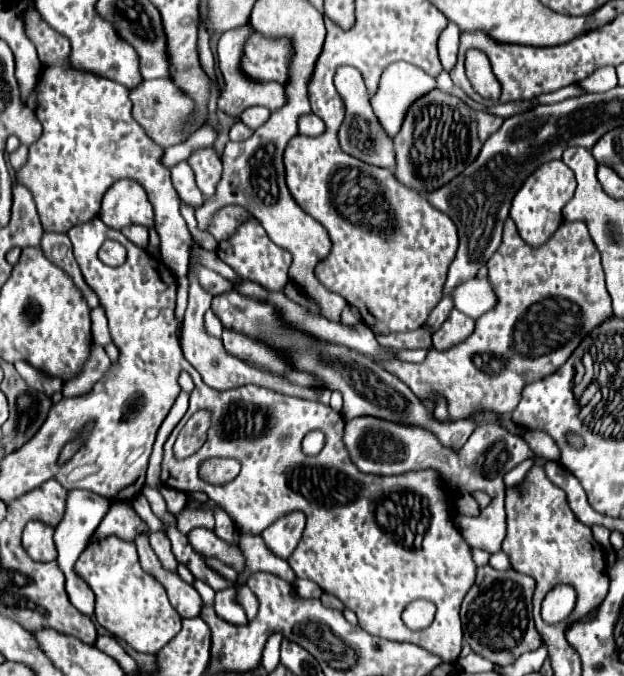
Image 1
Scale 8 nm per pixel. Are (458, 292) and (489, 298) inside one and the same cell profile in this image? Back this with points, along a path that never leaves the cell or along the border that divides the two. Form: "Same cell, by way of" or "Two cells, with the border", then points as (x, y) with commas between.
Same cell, by way of (474, 298)

